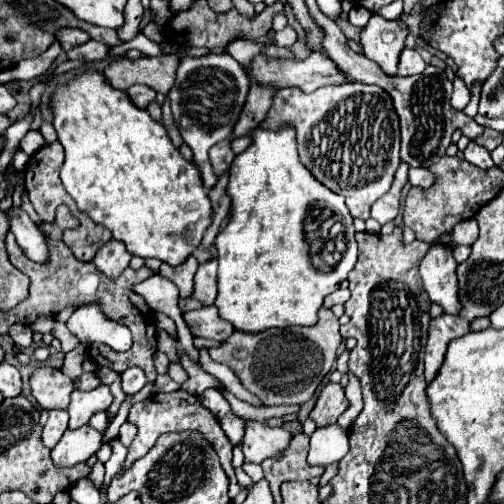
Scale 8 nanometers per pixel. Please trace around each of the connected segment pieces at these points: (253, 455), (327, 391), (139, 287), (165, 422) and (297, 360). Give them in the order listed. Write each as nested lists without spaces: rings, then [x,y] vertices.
[[[245,419],[243,453],[247,463],[261,463],[281,455],[289,447],[291,433],[283,427],[269,427],[265,421]]]
[[[327,383],[317,397],[317,403],[311,411],[311,419],[317,423],[317,427],[325,427],[325,425],[337,423],[337,417],[347,407],[349,407],[349,401],[345,399],[343,387],[339,383]]]
[[[151,275],[151,277],[145,279],[143,283],[137,283],[137,285],[133,287],[133,291],[135,291],[137,295],[141,295],[153,311],[165,313],[165,315],[169,315],[169,317],[175,321],[179,341],[181,341],[183,347],[187,349],[189,357],[191,357],[193,361],[197,361],[199,351],[193,347],[193,335],[191,335],[187,323],[183,321],[183,313],[181,313],[181,309],[179,309],[179,305],[177,305],[177,301],[179,301],[179,291],[177,291],[177,287],[173,287],[173,283],[171,283],[169,279],[165,279],[165,277],[161,277],[161,275]]]
[[[173,391],[173,393],[155,393],[153,395],[155,399],[145,399],[141,403],[135,403],[129,411],[129,421],[139,429],[135,441],[129,445],[129,453],[127,453],[127,459],[123,463],[123,467],[119,469],[117,475],[123,475],[131,465],[133,461],[137,461],[139,457],[143,457],[151,447],[153,443],[165,435],[165,433],[179,433],[179,431],[199,431],[201,435],[205,435],[205,439],[213,445],[215,453],[219,455],[219,461],[221,461],[221,467],[223,471],[227,473],[229,477],[229,497],[233,499],[239,491],[243,491],[243,487],[239,487],[237,479],[235,479],[235,473],[233,473],[233,467],[231,467],[231,443],[229,439],[225,437],[219,421],[213,417],[213,413],[209,409],[205,409],[197,397],[187,397],[183,395],[183,391]]]
[[[321,307],[319,323],[313,327],[267,329],[257,335],[235,331],[221,343],[221,347],[211,347],[209,355],[213,361],[229,365],[241,379],[243,387],[255,393],[265,405],[301,405],[313,397],[315,389],[329,373],[341,343],[343,337],[339,333],[339,319],[331,309]]]

